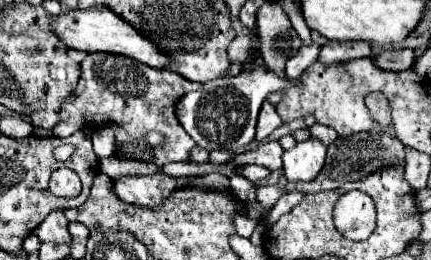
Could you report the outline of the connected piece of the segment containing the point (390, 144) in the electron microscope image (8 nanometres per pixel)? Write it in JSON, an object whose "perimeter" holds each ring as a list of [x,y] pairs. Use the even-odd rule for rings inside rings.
{"perimeter":[[[380,93],[368,95],[365,104],[370,111],[372,121],[376,127],[366,133],[358,133],[354,137],[338,137],[330,147],[328,147],[328,157],[322,173],[308,183],[286,183],[284,193],[290,191],[304,191],[304,193],[318,193],[318,191],[328,191],[328,189],[338,189],[348,181],[360,181],[362,177],[368,177],[374,173],[374,169],[386,169],[386,165],[406,165],[406,145],[394,137],[392,131],[392,119],[390,119],[390,105]]]}

